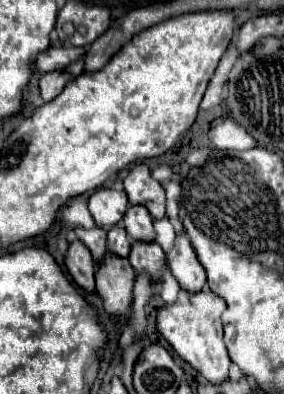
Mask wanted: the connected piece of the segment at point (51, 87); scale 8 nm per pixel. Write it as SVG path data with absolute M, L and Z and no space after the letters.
M83 59L77 61L77 63L71 63L71 65L69 65L67 69L63 69L63 71L51 71L51 73L41 75L39 87L41 87L41 97L43 97L43 101L55 99L55 97L63 91L63 87L65 87L69 81L73 81L77 75L81 75L81 73L83 73Z

